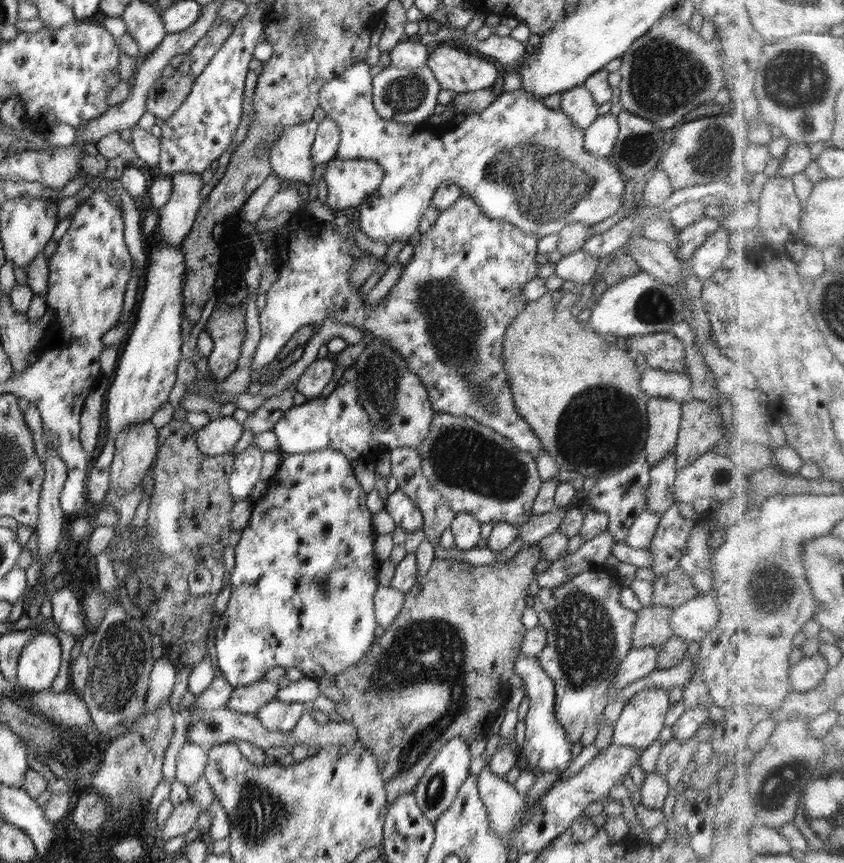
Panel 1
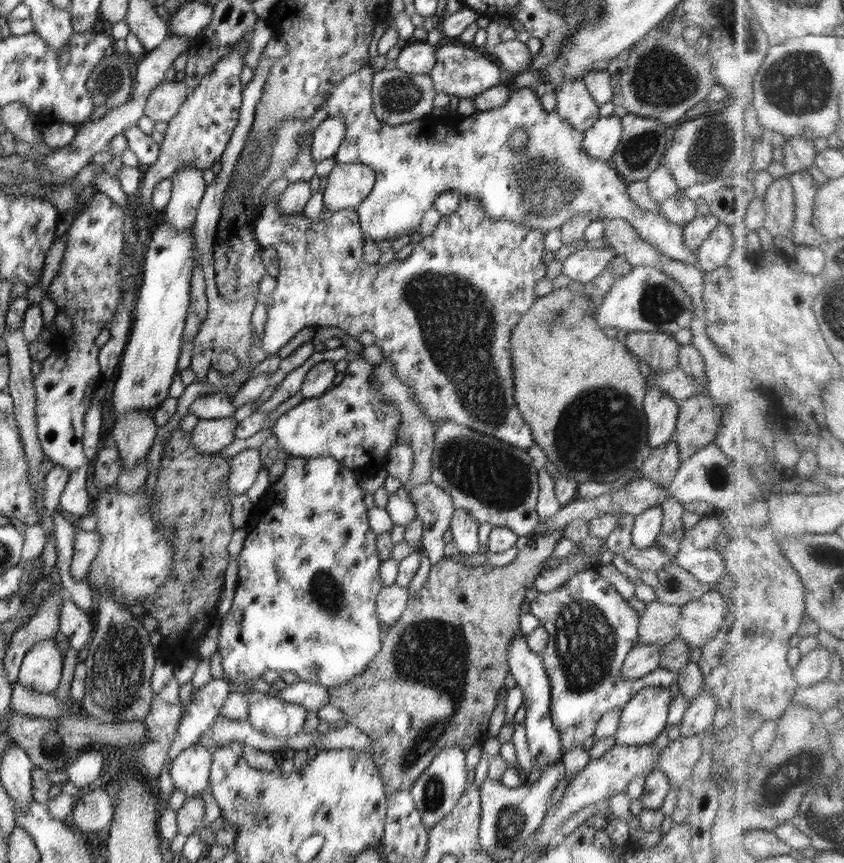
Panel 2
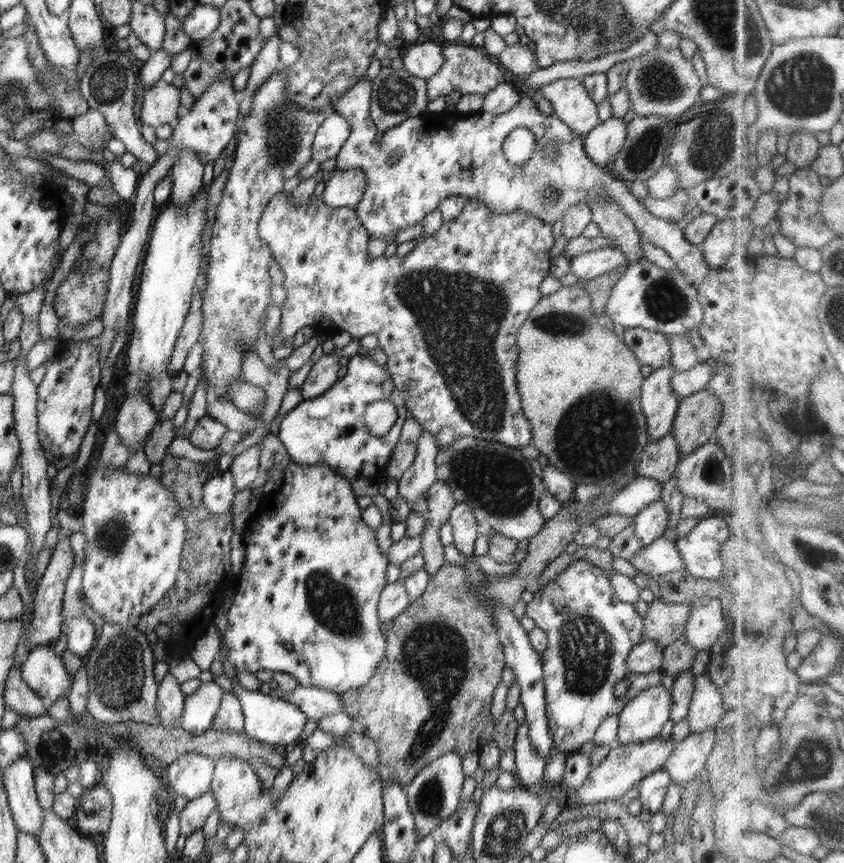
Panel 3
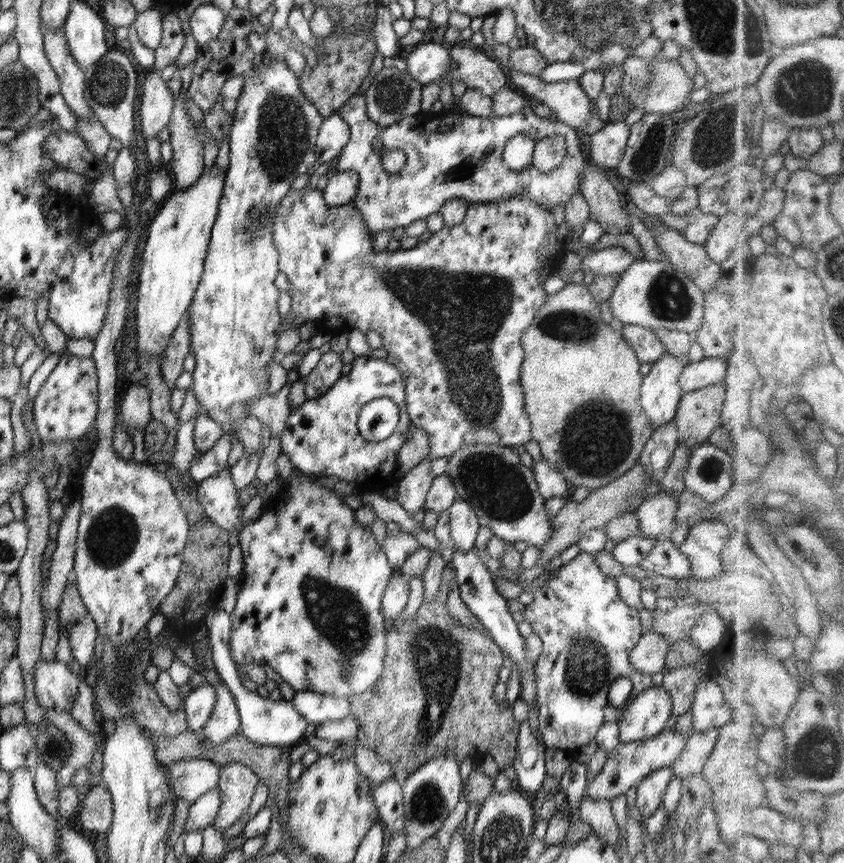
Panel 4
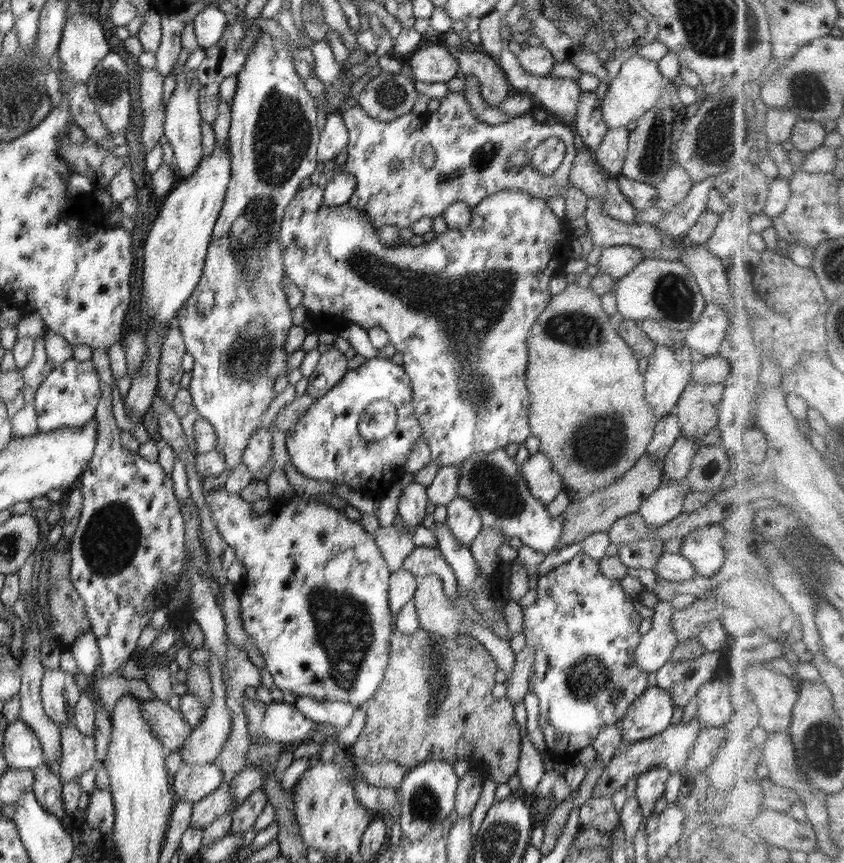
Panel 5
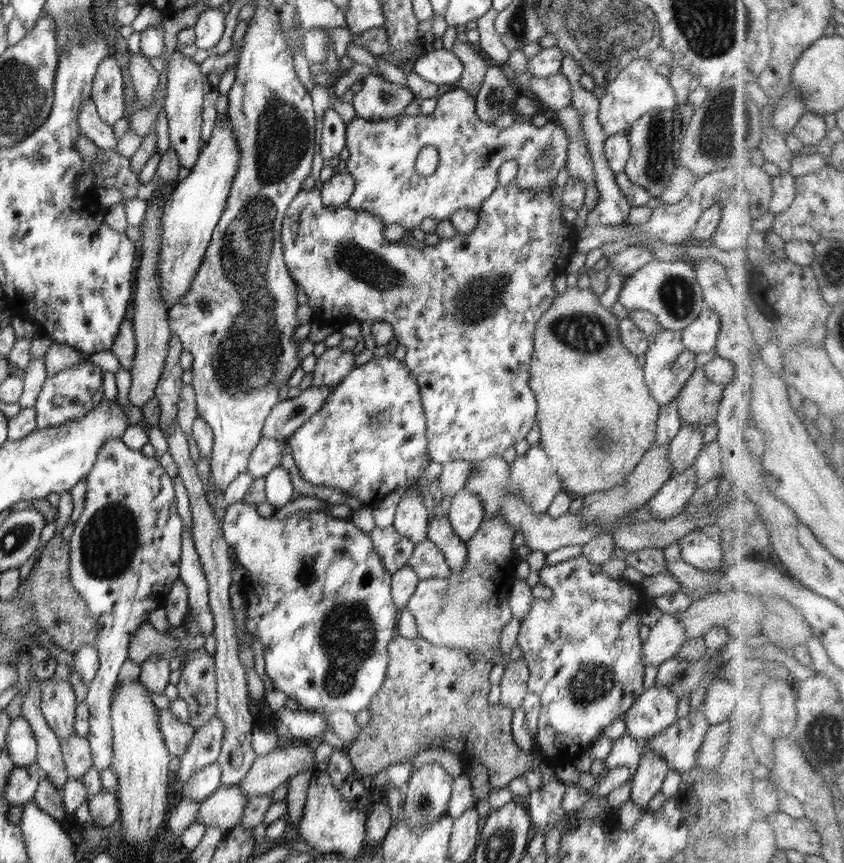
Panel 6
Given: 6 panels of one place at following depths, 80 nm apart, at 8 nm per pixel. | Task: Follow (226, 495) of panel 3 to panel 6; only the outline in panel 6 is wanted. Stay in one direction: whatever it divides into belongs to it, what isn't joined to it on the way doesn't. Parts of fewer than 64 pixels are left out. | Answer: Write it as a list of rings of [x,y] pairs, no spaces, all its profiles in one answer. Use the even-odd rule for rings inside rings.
[[[244,501],[228,504],[224,521],[220,526],[225,541],[236,553],[237,564],[246,568],[244,577],[248,580],[248,590],[254,590],[254,592],[244,593],[246,598],[246,623],[244,624],[248,633],[259,637],[260,644],[264,646],[266,675],[270,678],[273,687],[284,692],[287,698],[296,700],[302,711],[313,710],[314,713],[320,713],[347,710],[358,714],[361,710],[368,709],[372,698],[382,688],[387,674],[389,664],[387,648],[388,644],[397,636],[396,622],[400,612],[392,602],[391,574],[384,568],[369,533],[362,532],[349,519],[334,518],[328,516],[325,511],[299,511],[282,520],[276,519],[274,515],[262,517],[258,513],[257,505],[248,504]]]

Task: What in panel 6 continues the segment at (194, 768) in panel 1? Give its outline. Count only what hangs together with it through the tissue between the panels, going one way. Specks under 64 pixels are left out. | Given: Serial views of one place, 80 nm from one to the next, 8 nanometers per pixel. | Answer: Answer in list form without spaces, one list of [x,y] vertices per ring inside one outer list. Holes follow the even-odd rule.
[[[218,763],[196,771],[181,788],[180,798],[188,797],[197,803],[210,798],[221,785],[222,769]]]

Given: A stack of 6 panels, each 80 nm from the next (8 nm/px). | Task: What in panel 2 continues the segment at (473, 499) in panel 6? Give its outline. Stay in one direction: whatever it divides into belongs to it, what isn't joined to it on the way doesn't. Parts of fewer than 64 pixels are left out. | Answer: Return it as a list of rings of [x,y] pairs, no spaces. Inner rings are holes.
[[[457,508],[450,521],[450,532],[457,550],[464,555],[476,556],[479,553],[479,522],[466,509]]]

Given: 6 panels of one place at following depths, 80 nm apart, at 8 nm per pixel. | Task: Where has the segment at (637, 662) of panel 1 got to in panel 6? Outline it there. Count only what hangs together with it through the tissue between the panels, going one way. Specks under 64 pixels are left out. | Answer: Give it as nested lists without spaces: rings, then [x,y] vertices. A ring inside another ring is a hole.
[[[662,612],[661,618],[650,628],[648,639],[642,645],[642,662],[647,666],[658,667],[676,657],[688,640],[682,622],[674,615]]]

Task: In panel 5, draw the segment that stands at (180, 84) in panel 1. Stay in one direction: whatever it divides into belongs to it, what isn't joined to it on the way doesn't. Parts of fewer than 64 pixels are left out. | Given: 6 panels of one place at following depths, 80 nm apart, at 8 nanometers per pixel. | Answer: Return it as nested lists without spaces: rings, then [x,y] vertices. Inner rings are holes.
[[[140,65],[138,72],[138,92],[140,92],[140,108],[144,115],[140,142],[144,153],[149,153],[160,139],[164,138],[164,118],[166,106],[162,104],[162,76],[158,70],[146,69]]]

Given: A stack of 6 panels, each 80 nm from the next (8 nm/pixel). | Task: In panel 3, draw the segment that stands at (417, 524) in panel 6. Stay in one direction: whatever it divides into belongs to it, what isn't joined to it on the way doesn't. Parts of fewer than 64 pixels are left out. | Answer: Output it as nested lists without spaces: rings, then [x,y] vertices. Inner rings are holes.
[[[423,430],[417,442],[417,453],[412,466],[398,479],[398,492],[409,506],[437,481],[437,444],[435,438]]]

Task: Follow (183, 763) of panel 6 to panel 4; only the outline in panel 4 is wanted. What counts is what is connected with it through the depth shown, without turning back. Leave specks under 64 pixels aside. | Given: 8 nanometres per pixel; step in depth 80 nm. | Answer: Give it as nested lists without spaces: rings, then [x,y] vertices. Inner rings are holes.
[[[219,678],[218,684],[214,684],[213,687],[216,693],[216,702],[210,713],[210,720],[200,734],[212,747],[218,747],[239,733],[241,724],[235,698],[229,688],[221,678]]]

